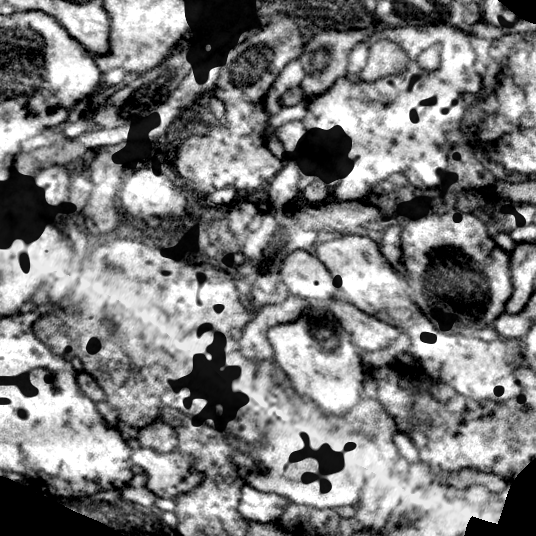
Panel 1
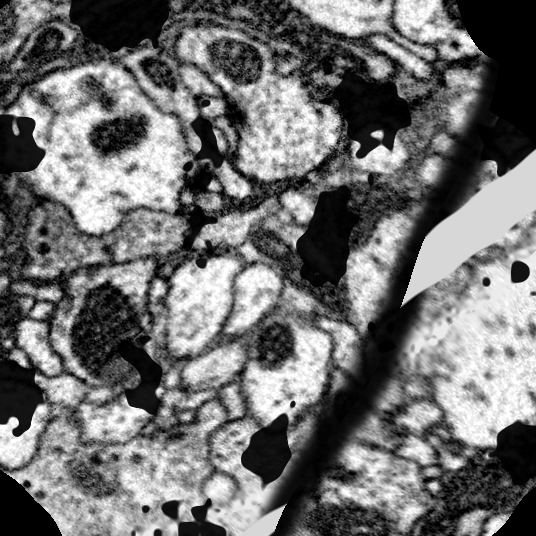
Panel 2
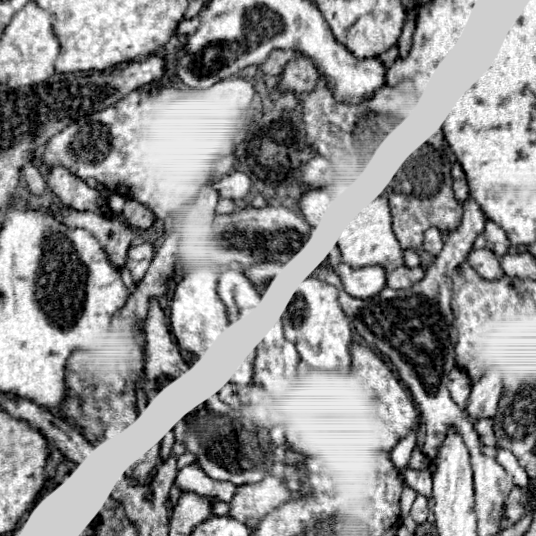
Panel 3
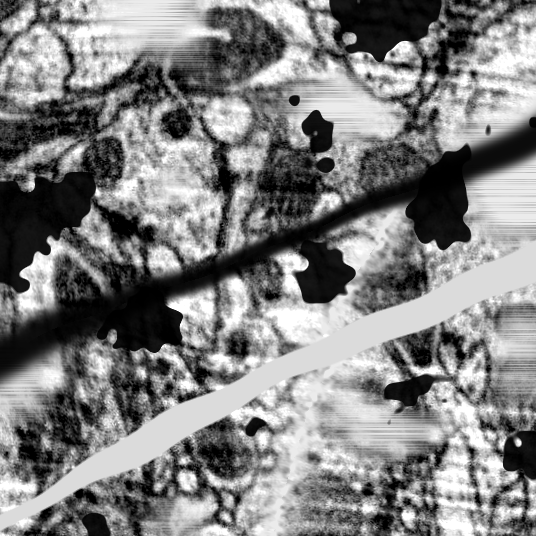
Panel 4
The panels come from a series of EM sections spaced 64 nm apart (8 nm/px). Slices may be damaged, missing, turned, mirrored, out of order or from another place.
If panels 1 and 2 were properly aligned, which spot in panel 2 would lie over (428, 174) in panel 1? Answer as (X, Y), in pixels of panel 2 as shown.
(95, 219)

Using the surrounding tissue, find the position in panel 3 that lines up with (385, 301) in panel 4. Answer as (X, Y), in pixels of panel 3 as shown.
(404, 352)

